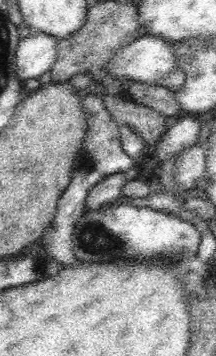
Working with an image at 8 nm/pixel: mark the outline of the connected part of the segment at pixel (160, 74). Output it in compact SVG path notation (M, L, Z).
M147 33L115 51L105 63L116 79L151 85L168 77L177 67L171 43Z

